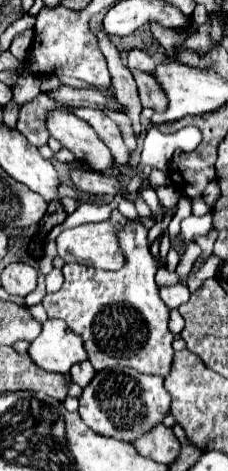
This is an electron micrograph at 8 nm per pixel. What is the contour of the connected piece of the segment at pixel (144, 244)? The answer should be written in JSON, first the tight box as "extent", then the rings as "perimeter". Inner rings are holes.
{"extent":[42,221,174,377],"perimeter":[[[132,221],[124,231],[120,231],[118,241],[126,257],[126,265],[120,271],[90,267],[88,273],[84,273],[84,265],[66,263],[62,269],[62,289],[46,295],[42,305],[48,319],[64,319],[66,325],[82,337],[96,371],[122,365],[132,367],[138,373],[166,377],[174,359],[174,335],[168,329],[170,309],[160,299],[160,291],[154,281],[158,263],[150,255],[148,229],[138,221]]]}

